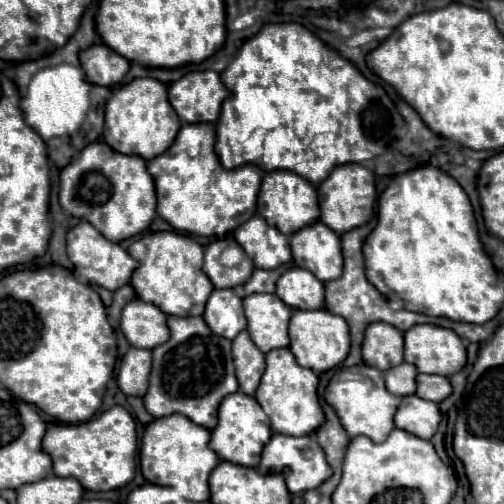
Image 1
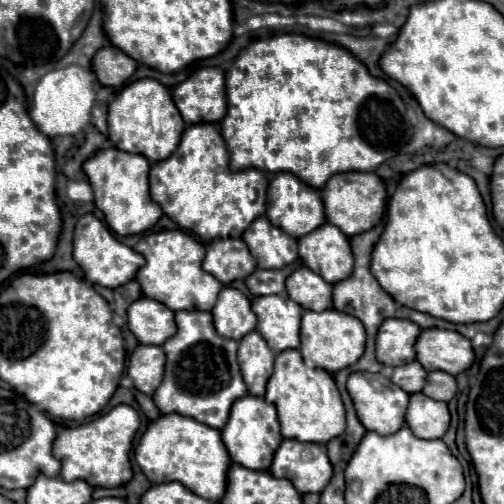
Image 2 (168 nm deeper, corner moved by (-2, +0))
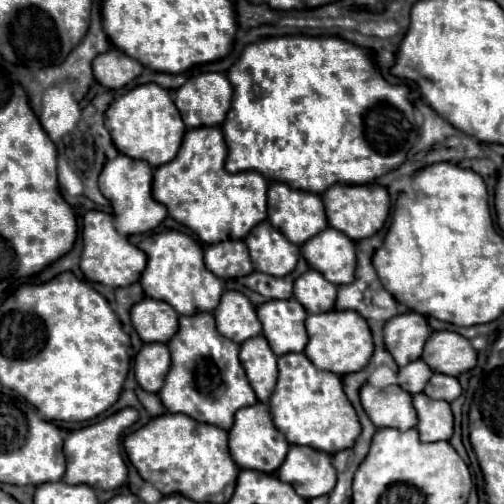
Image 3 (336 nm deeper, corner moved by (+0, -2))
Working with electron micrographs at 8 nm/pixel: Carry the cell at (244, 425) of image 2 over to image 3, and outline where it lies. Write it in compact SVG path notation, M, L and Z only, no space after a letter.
M263 403L243 407L235 413L235 425L229 431L229 451L233 455L233 461L241 469L253 469L261 473L275 473L277 467L285 461L285 455L289 451L287 439L281 435L281 431L275 429L271 415Z

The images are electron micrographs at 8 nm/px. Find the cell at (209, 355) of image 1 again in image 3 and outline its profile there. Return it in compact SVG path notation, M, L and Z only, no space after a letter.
M195 313L189 317L181 315L179 331L169 341L169 351L173 365L163 389L159 391L159 397L169 413L185 413L199 423L213 423L229 431L233 427L233 415L241 407L257 403L257 395L251 389L239 361L239 345L225 339L215 329L215 317L211 313Z

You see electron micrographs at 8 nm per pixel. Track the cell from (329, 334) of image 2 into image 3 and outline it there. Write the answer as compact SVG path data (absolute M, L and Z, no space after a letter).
M327 311L327 313L309 315L305 325L309 335L305 355L313 361L317 369L333 371L337 375L347 375L367 367L373 355L373 337L369 325L361 315L357 315L357 311Z

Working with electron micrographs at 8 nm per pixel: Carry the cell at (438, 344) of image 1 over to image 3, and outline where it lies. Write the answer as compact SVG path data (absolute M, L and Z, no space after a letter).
M435 331L425 343L421 359L435 373L457 377L477 365L477 351L469 339L455 331Z

